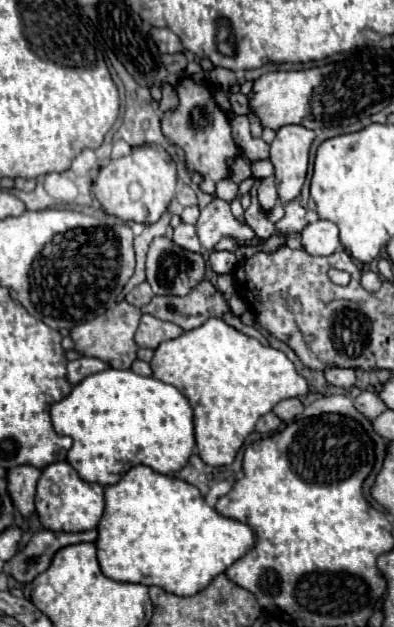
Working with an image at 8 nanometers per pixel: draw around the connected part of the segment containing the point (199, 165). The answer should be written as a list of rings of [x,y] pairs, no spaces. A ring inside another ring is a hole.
[[[185,76],[177,84],[177,94],[179,94],[179,106],[175,112],[165,114],[161,122],[163,134],[169,138],[171,144],[177,144],[185,150],[187,166],[203,176],[203,182],[199,188],[207,194],[215,194],[215,184],[221,178],[227,178],[230,175],[229,164],[237,156],[237,144],[233,142],[233,136],[231,136],[229,118],[215,102],[213,90],[209,88],[209,84],[195,82],[193,78]]]

